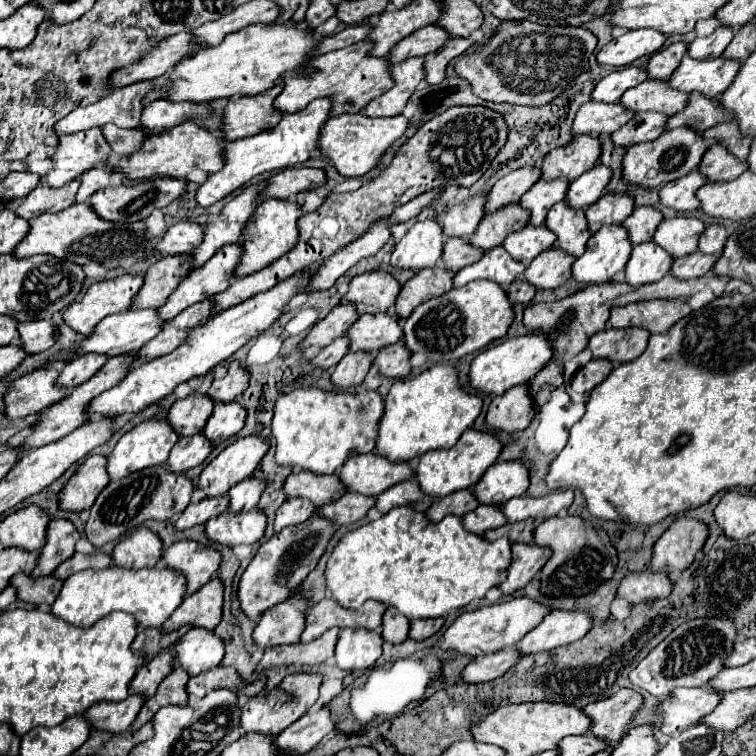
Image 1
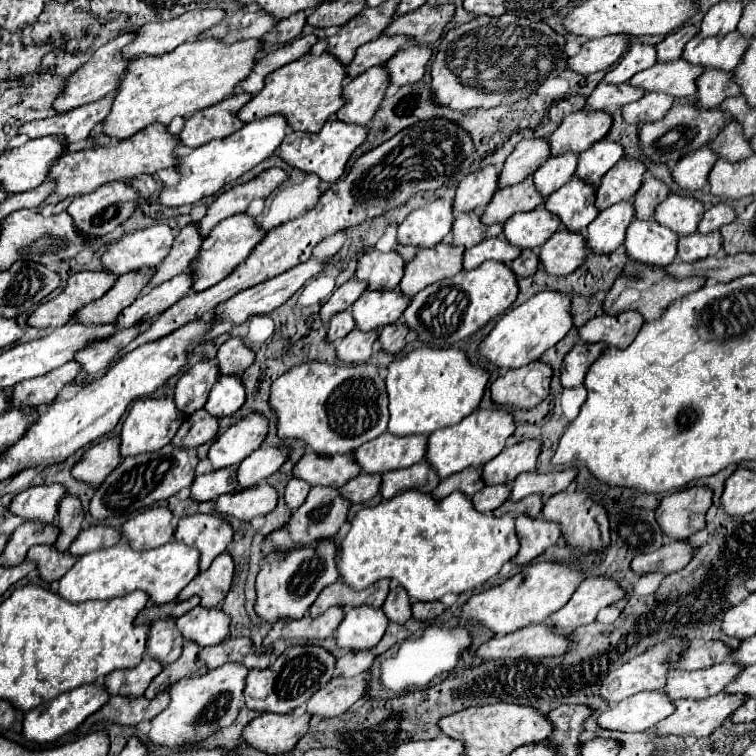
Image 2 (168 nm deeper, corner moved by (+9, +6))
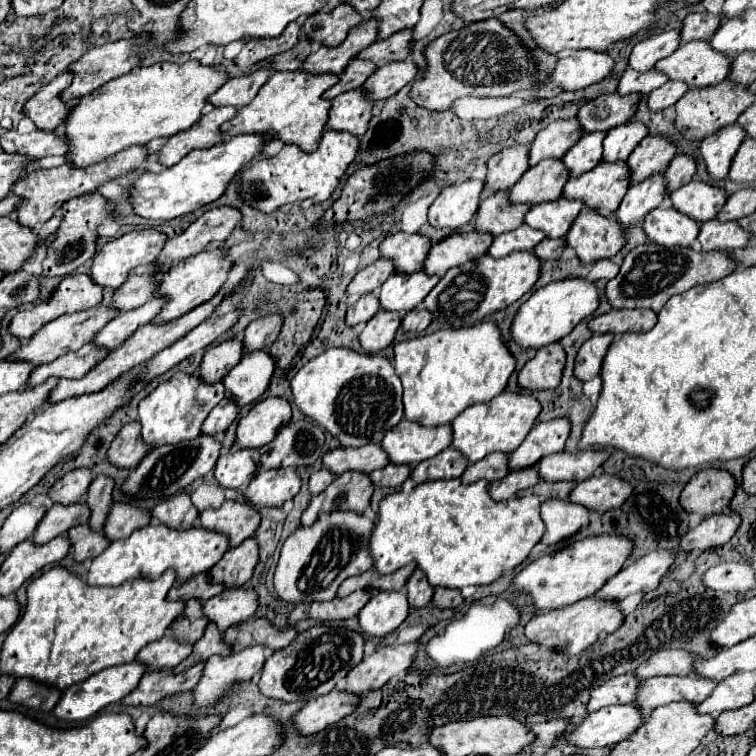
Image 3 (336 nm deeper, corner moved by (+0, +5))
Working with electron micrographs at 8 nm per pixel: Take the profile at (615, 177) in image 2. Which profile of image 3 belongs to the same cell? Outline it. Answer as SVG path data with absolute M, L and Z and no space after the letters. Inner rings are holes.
M646 137L638 143L636 151L628 157L630 167L630 185L642 183L642 179L648 179L650 175L662 173L672 157L676 155L676 145L672 145L664 137Z

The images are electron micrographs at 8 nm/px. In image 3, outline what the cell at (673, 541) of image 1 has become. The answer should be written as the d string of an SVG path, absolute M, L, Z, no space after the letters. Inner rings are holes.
M704 469L698 471L680 495L680 505L688 513L702 517L726 513L734 497L736 483L728 471Z

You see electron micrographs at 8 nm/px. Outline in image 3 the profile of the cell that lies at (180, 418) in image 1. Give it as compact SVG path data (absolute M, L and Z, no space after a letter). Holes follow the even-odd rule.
M240 339L224 341L216 347L208 347L204 351L204 359L198 369L198 379L202 379L202 383L222 381L224 375L240 363L240 359L242 359L242 341Z

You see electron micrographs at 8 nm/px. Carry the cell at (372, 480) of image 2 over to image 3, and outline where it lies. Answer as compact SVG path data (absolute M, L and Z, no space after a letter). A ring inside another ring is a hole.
M392 463L386 465L384 469L370 473L370 481L374 487L390 487L390 489L400 487L408 477L410 477L408 465L392 465Z

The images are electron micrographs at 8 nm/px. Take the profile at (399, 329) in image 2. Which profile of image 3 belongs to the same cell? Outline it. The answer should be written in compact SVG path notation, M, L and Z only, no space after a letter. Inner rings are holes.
M412 309L402 317L400 327L406 333L422 333L428 327L430 319L432 319L432 315L426 309Z

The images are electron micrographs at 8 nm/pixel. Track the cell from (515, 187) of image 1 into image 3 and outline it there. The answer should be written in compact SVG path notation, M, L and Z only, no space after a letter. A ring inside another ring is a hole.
M576 119L550 123L532 141L528 153L528 165L534 167L542 159L550 159L550 157L560 159L580 137L582 137L582 129Z

